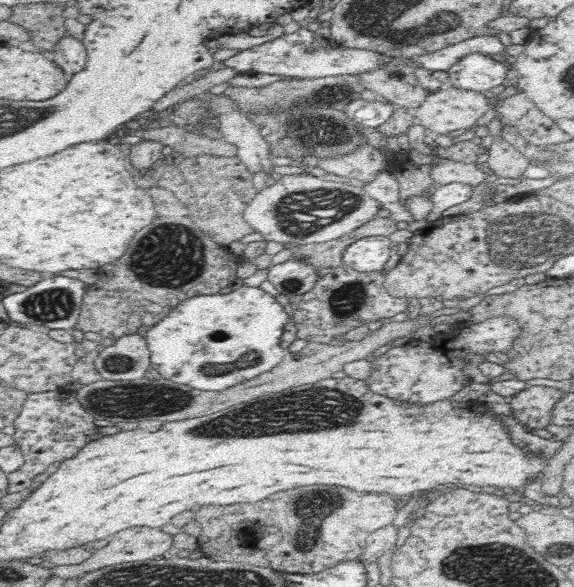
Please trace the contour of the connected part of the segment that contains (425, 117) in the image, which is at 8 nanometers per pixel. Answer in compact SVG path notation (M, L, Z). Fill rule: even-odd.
M447 84L427 94L416 110L415 121L432 135L464 130L474 126L489 106L490 99L485 91L463 90Z

